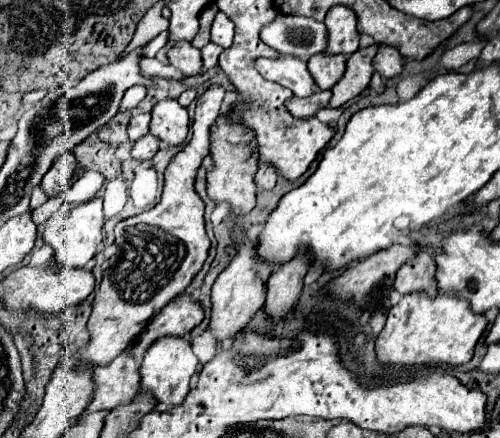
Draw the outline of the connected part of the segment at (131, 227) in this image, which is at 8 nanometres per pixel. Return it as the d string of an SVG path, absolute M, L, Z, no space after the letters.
M210 84L196 100L196 114L192 124L192 140L184 146L166 168L166 184L160 204L154 208L126 218L116 224L118 252L108 260L100 288L94 296L92 316L88 320L90 342L78 358L80 370L106 366L120 352L124 352L148 326L148 322L200 272L210 240L204 232L204 202L194 192L194 176L202 158L210 152L210 128L222 112L224 86Z

